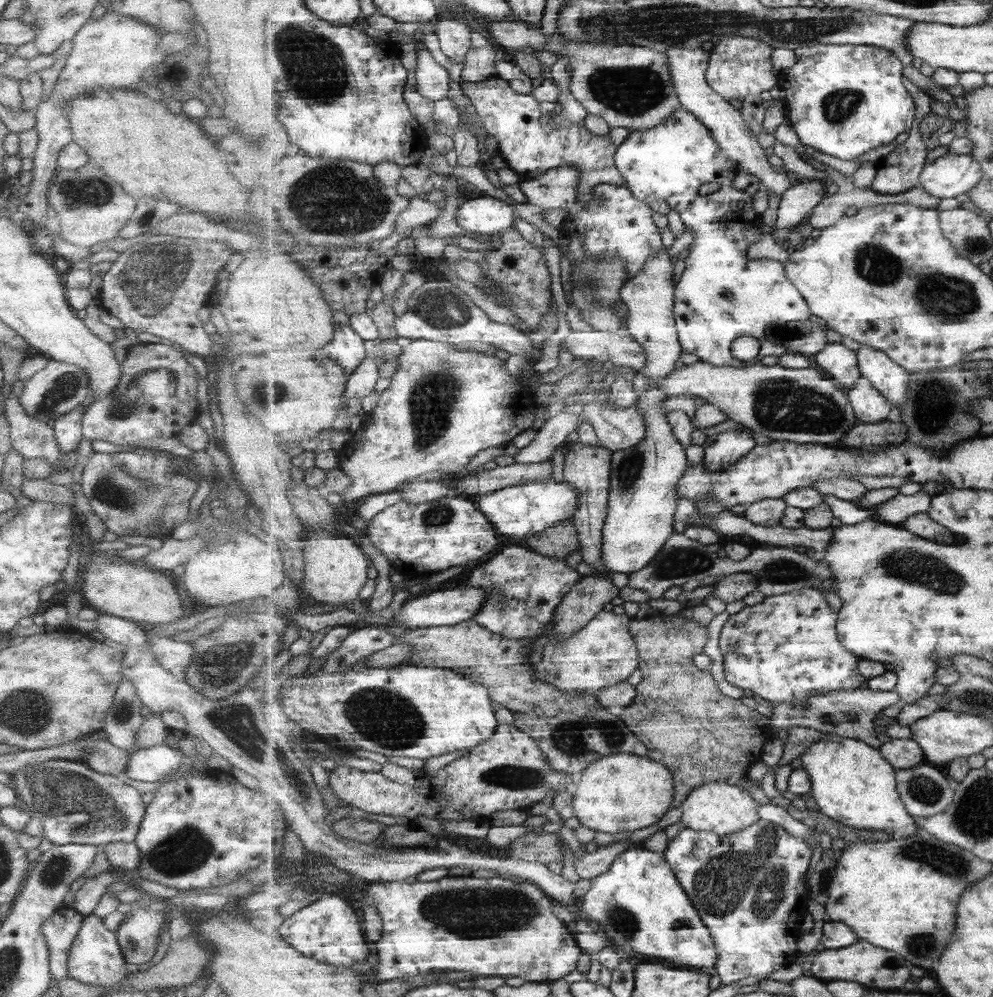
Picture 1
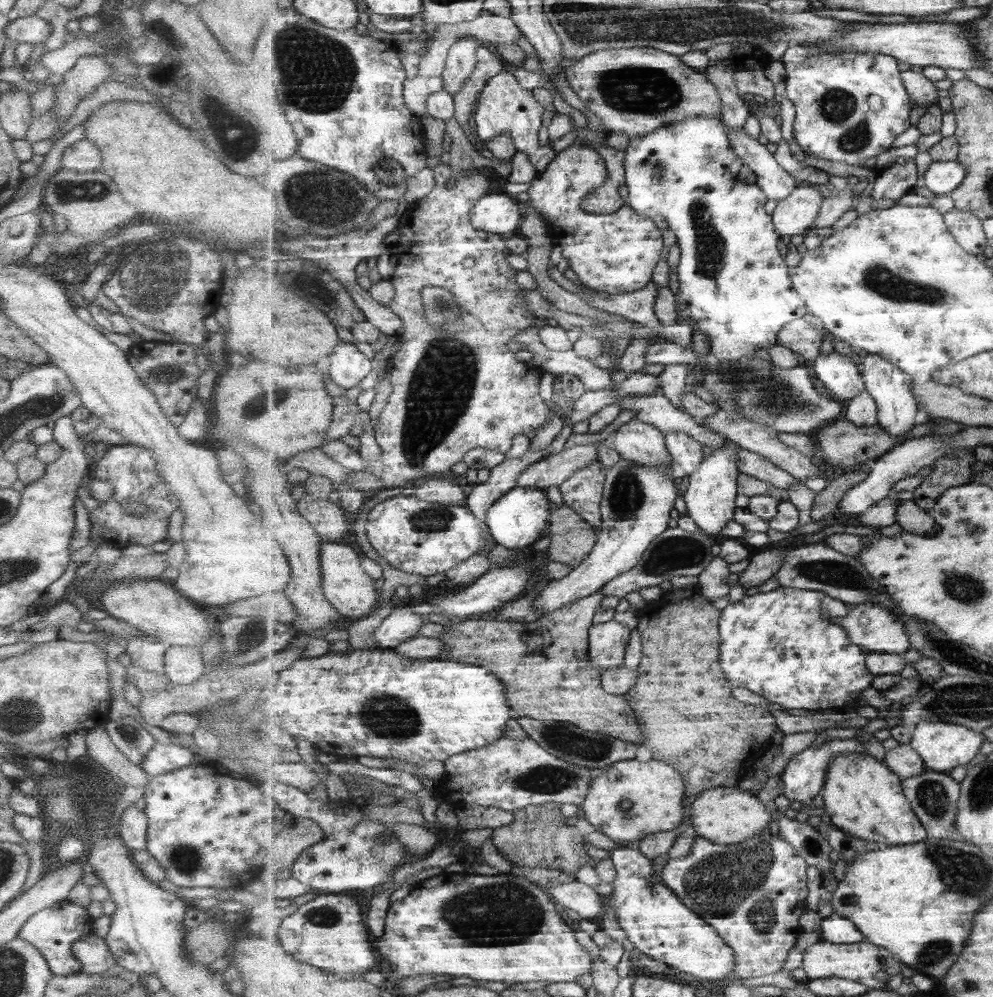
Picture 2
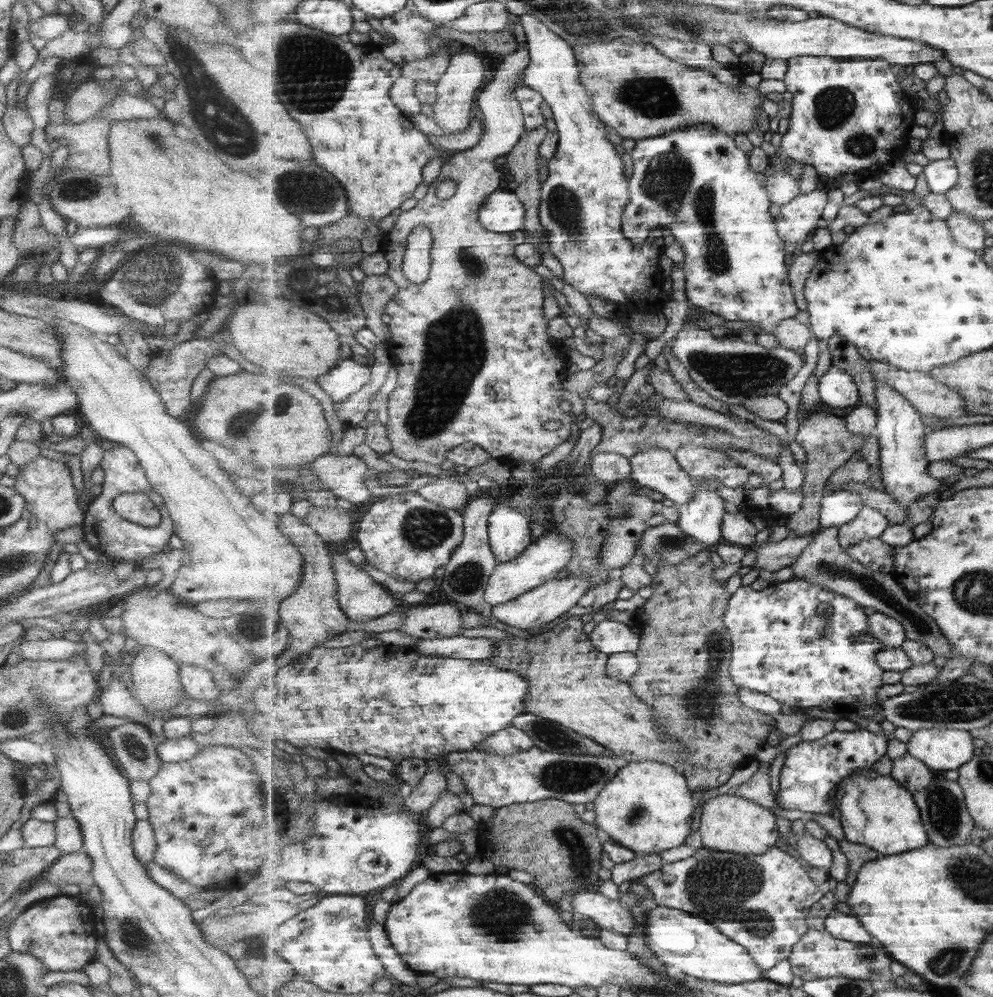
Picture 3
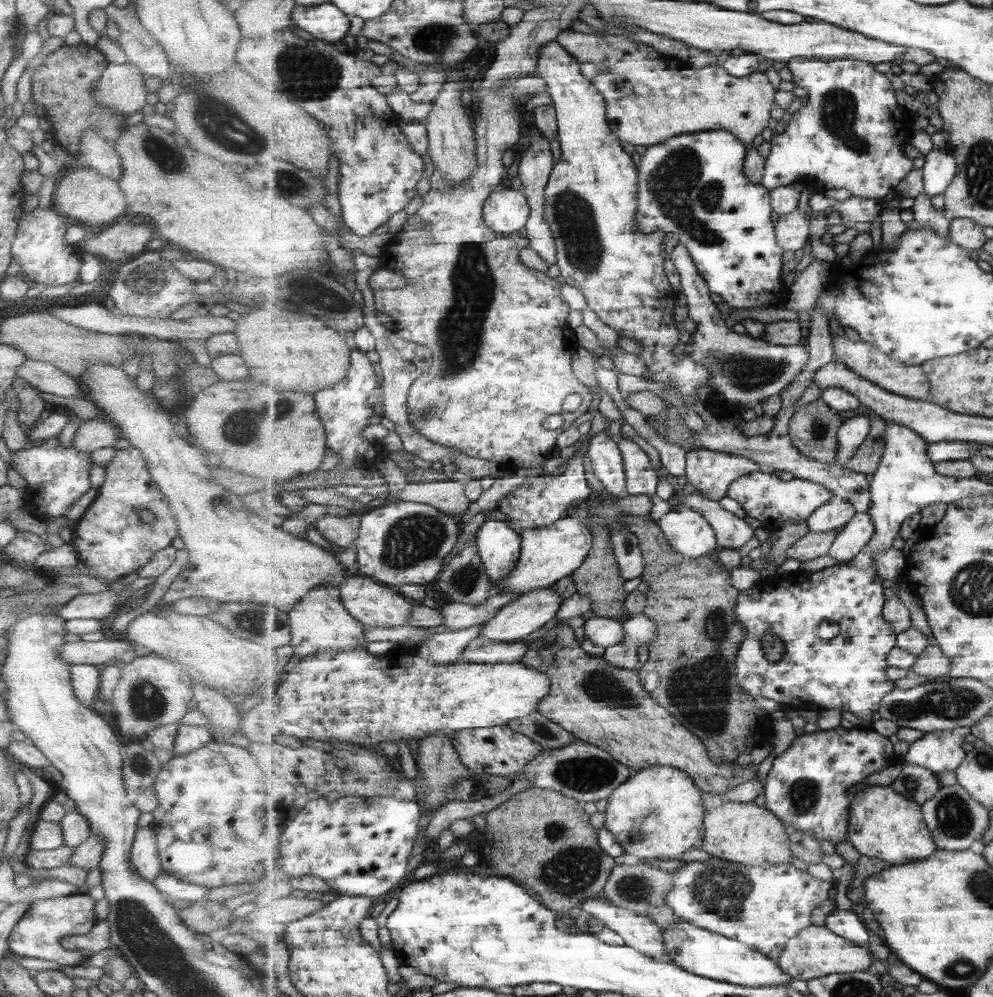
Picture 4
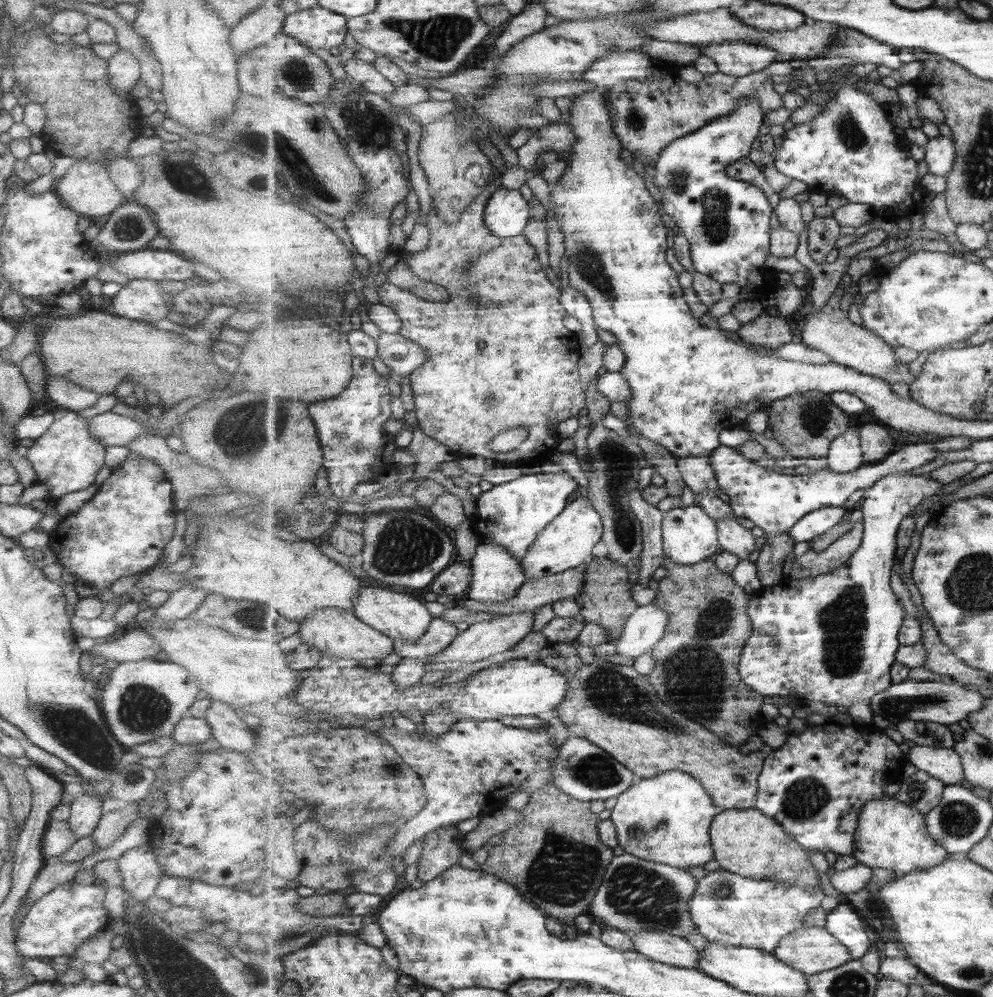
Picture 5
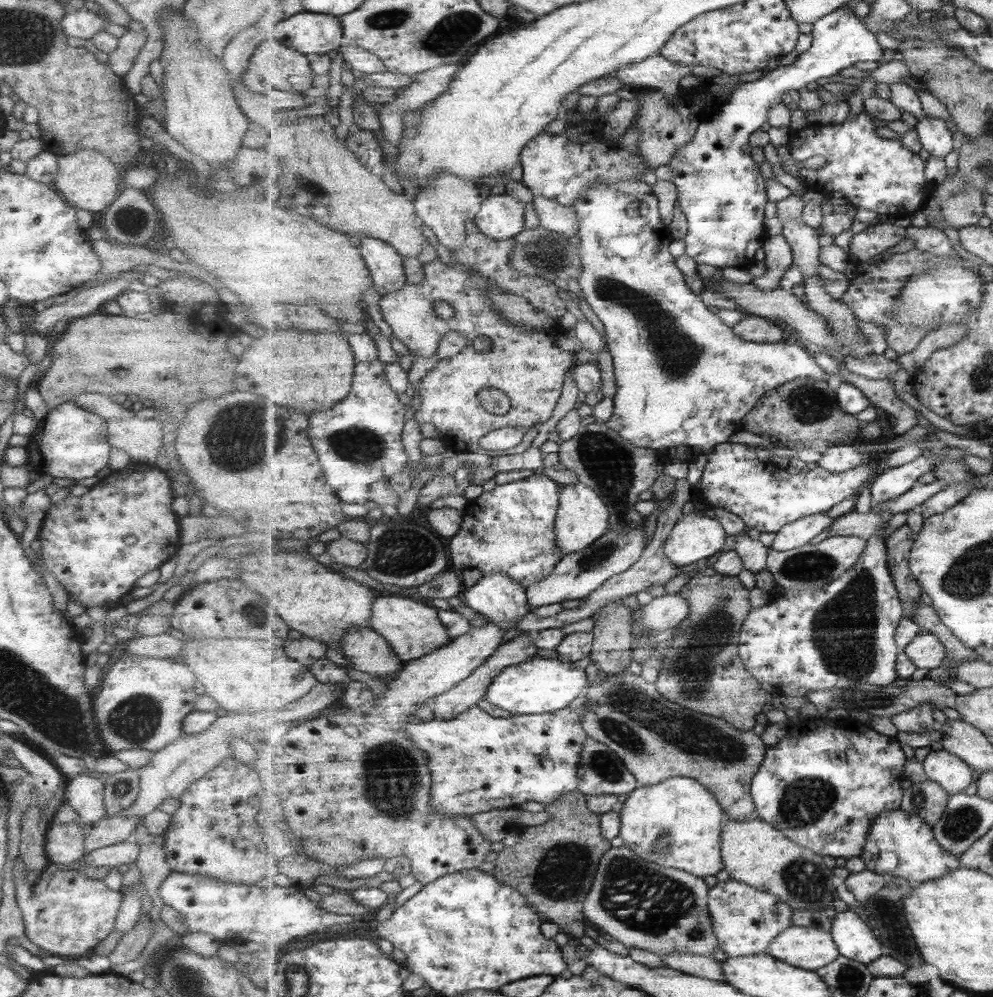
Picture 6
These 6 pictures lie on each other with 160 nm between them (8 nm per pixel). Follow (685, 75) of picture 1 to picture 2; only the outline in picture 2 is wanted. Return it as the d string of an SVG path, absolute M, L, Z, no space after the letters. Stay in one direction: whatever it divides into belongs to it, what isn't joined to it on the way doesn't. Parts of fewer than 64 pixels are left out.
M728 130L732 147L745 166L758 176L756 182L771 200L785 200L798 187L798 182L775 160L766 144L745 134L745 130Z

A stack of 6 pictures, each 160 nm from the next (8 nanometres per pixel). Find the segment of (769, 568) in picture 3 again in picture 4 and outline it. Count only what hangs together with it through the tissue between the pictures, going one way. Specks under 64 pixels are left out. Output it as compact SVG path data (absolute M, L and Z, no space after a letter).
M835 530L810 532L792 546L792 549L786 554L787 559L799 559L801 562L805 562L805 560L813 560L819 556L827 556L837 535Z

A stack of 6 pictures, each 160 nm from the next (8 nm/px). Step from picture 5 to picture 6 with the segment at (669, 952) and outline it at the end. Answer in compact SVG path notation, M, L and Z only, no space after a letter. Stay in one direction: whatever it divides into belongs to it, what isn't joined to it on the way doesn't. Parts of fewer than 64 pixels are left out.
M670 952L662 956L668 967L674 968L691 974L691 976L700 976L709 980L726 980L722 962L715 960L711 956L699 956L698 954L689 954L688 952Z

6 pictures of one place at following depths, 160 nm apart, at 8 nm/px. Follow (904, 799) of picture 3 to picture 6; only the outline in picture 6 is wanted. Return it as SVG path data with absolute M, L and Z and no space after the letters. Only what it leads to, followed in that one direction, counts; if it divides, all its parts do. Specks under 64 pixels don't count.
M902 809L883 813L875 819L862 857L869 870L906 878L914 887L928 880L943 878L962 867L960 857L942 848L936 840L932 825Z

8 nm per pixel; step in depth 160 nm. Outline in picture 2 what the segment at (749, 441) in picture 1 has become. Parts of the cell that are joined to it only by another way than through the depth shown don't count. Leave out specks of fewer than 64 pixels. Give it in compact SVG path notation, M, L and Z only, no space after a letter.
M727 440L723 447L713 449L711 455L702 462L697 472L688 478L688 489L682 494L686 503L686 514L696 523L700 530L708 535L711 540L716 540L721 530L733 520L735 514L735 498L739 492L737 476L737 451L739 445Z

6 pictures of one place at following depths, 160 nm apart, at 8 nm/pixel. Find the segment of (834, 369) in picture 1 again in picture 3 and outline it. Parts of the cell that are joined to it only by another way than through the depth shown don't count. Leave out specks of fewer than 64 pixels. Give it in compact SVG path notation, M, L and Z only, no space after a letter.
M834 365L818 381L818 390L822 402L835 408L857 406L860 402L853 376Z

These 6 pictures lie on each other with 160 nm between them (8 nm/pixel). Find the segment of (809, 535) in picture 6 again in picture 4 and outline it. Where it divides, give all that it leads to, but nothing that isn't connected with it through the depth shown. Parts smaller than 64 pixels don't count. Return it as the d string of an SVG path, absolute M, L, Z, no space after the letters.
M834 495L806 521L810 532L829 532L839 526L844 527L856 514L856 508L850 502Z

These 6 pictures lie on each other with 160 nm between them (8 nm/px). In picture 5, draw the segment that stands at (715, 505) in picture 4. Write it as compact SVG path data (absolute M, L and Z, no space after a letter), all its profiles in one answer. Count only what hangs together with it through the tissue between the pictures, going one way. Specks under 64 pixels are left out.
M724 518L717 522L723 551L732 552L741 559L755 559L758 553L757 537L753 536L751 529L741 526L733 518Z

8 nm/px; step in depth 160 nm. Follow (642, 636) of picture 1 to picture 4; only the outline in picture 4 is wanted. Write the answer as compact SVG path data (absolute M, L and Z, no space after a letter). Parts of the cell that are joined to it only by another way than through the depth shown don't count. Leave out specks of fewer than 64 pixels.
M621 510L622 516L619 519L619 522L623 521L640 538L640 547L646 560L646 569L642 579L649 585L649 587L646 591L647 605L643 609L643 613L645 613L649 618L652 618L658 626L658 635L648 646L650 648L649 660L639 669L643 686L654 696L654 699L658 701L659 704L663 704L665 708L671 708L671 712L675 712L675 716L679 716L679 720L683 720L683 724L687 724L687 728L690 728L697 736L700 736L703 739L709 754L719 764L723 764L727 761L735 761L739 754L750 752L750 750L753 750L756 746L765 746L772 743L772 724L774 723L774 720L768 717L769 712L758 703L758 700L753 695L745 692L745 689L739 682L738 672L736 671L738 652L740 646L742 646L742 642L746 639L748 632L746 631L746 626L738 619L738 614L735 612L735 609L738 606L740 590L735 588L733 583L731 583L731 571L720 561L716 553L707 554L701 558L685 558L668 543L667 536L665 536L663 529L657 522L649 522L644 517L623 513L623 510Z

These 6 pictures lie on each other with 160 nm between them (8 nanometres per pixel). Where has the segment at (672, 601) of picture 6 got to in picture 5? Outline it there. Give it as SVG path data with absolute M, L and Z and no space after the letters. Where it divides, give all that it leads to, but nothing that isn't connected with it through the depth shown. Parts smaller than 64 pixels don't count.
M654 601L638 606L626 622L616 652L627 658L639 658L649 654L665 636L670 616Z

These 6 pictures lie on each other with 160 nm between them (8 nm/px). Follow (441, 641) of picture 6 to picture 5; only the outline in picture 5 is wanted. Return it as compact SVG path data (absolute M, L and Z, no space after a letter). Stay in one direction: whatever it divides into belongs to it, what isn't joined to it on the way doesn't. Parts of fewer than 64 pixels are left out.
M365 584L358 600L356 600L353 612L359 617L359 620L379 629L379 632L386 633L394 640L418 641L430 630L434 619L425 603L423 600L415 598L415 596L409 596L409 594L403 594L403 592L393 592L393 590L388 589L388 586Z

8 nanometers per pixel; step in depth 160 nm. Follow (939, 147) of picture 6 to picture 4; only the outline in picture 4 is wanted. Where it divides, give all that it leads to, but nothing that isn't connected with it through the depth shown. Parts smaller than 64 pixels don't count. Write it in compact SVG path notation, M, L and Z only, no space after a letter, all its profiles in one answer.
M935 147L929 154L924 155L925 190L928 196L944 194L949 185L958 175L959 165L956 156L949 154L947 150Z

